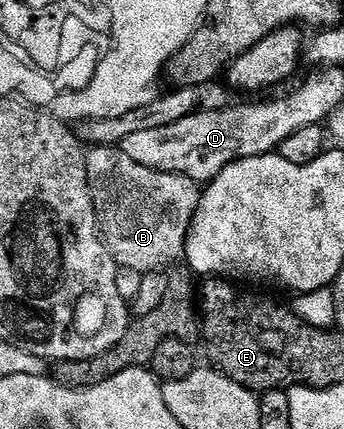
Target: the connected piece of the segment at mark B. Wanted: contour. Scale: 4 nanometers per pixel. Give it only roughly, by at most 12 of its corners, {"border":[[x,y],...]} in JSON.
{"border":[[110,146],[84,167],[117,267],[181,261],[202,193]]}

